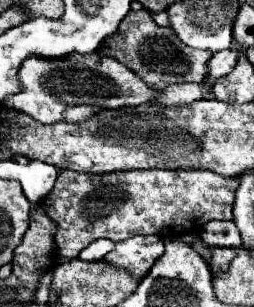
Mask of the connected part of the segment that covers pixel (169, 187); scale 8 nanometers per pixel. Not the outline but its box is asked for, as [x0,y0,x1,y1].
[39,170,237,262]

